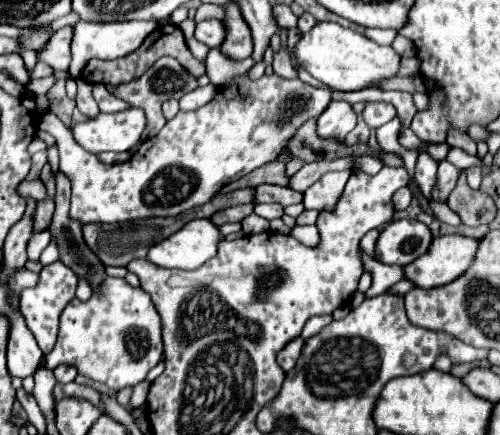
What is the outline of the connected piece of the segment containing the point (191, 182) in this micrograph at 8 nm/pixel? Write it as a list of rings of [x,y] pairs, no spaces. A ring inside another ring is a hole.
[[[246,74],[234,78],[228,86],[216,92],[216,96],[202,108],[194,112],[178,112],[166,126],[150,140],[144,140],[140,152],[136,152],[128,162],[122,164],[102,164],[94,154],[86,152],[76,144],[72,130],[64,126],[54,114],[44,114],[38,128],[46,130],[56,138],[60,150],[60,170],[72,180],[72,202],[70,202],[70,218],[84,224],[98,222],[128,222],[152,216],[178,216],[194,206],[208,202],[216,196],[226,182],[240,180],[244,174],[254,168],[274,160],[278,152],[286,146],[286,140],[294,134],[294,130],[308,118],[318,118],[330,102],[328,88],[314,88],[300,80],[286,80],[264,76],[260,80],[250,80]],[[226,168],[230,174],[226,176]]]

